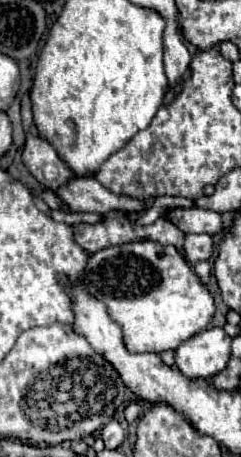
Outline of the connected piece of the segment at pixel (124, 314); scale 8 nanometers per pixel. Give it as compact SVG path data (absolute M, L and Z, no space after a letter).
M132 241L90 255L82 277L88 291L108 305L110 317L122 325L126 349L132 353L162 353L208 329L216 303L208 285L174 245Z

